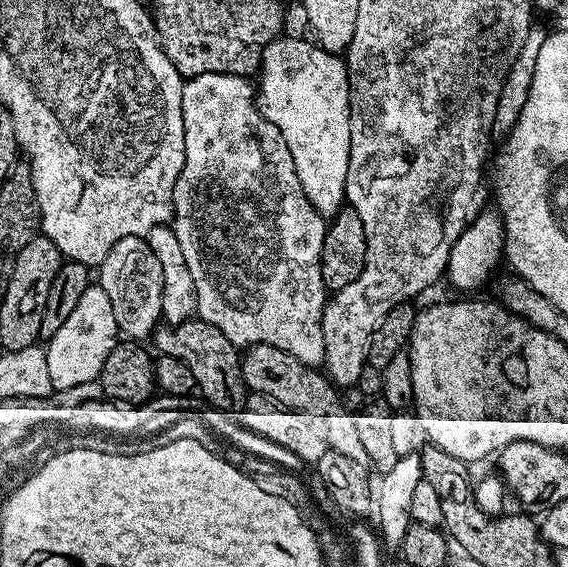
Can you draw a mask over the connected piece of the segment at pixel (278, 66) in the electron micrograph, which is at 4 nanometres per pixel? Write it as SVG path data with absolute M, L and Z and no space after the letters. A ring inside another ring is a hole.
M281 37L264 50L258 72L258 106L260 112L282 133L302 181L306 197L314 209L331 217L345 206L346 173L350 165L350 101L348 100L348 64L339 54L324 51L315 42Z

